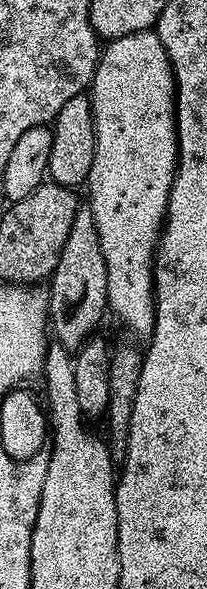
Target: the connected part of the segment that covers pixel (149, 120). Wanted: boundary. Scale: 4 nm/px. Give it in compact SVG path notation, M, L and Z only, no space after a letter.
M154 29L142 30L126 34L120 38L112 38L102 47L99 61L95 63L95 74L91 77L89 87L91 111L95 121L95 155L93 156L93 168L91 175L87 177L86 189L91 189L91 202L89 208L93 212L93 218L97 224L97 236L101 240L101 252L105 256L105 268L107 269L107 304L110 313L116 314L125 325L128 326L132 335L150 335L155 327L155 276L153 263L159 231L163 229L163 219L167 216L167 201L171 185L175 179L175 166L179 162L179 145L175 135L175 77L173 68L169 64L169 56L161 44L158 33Z

